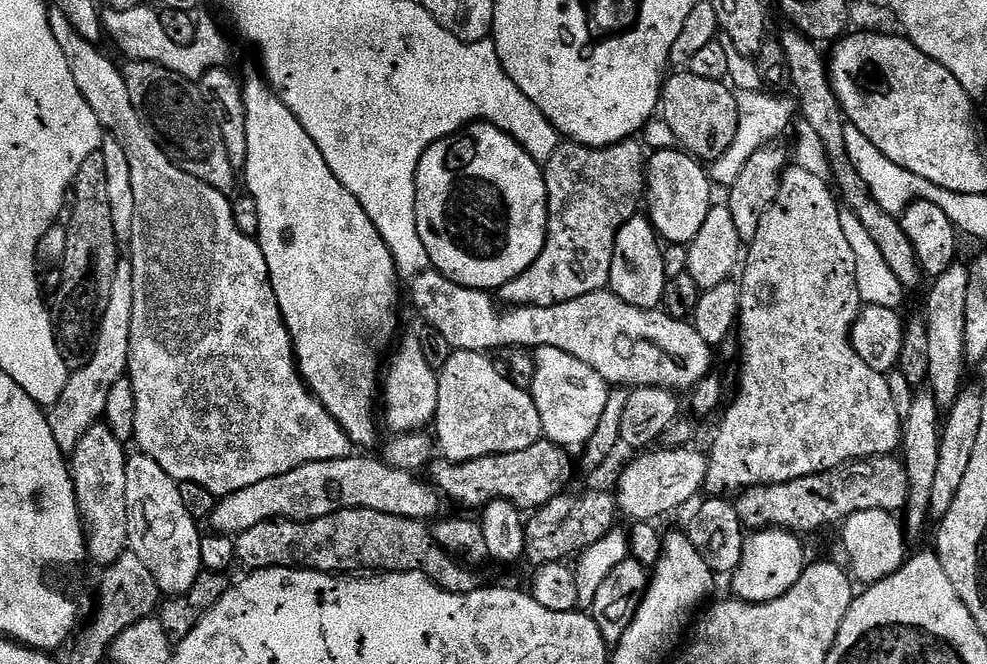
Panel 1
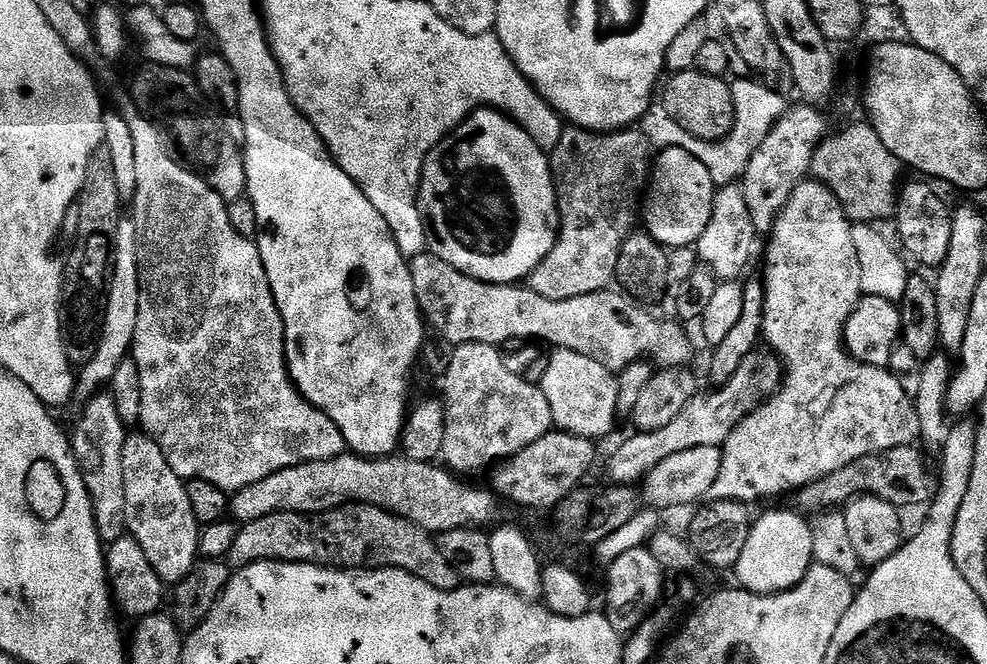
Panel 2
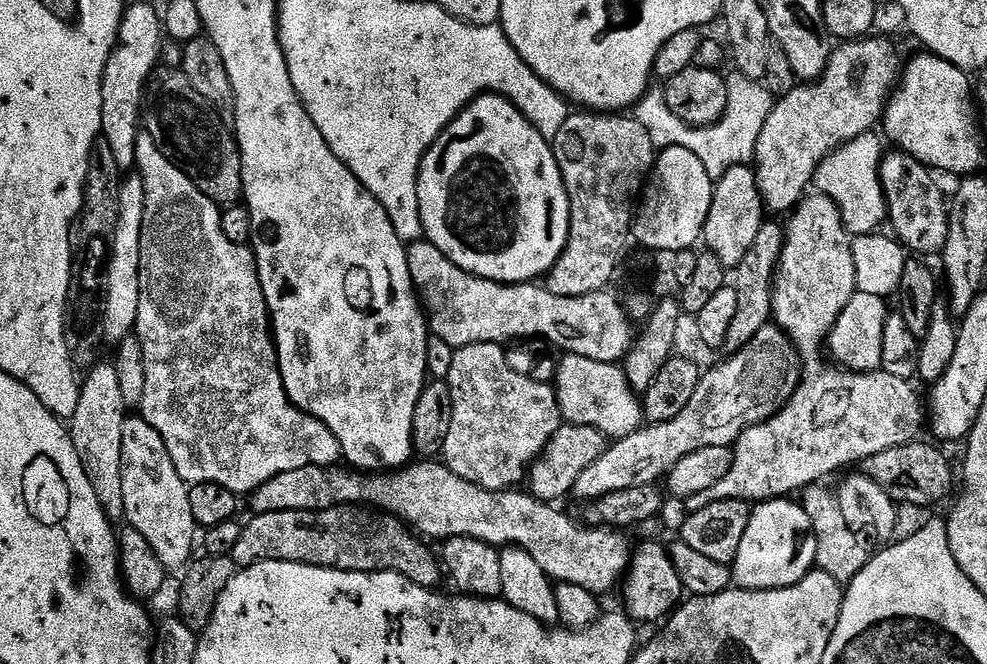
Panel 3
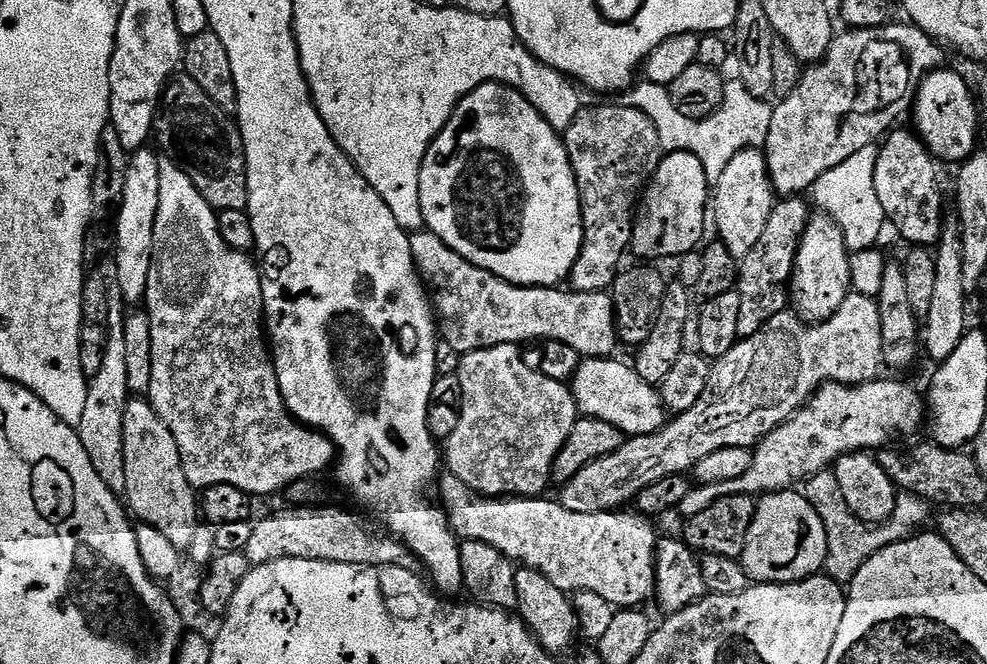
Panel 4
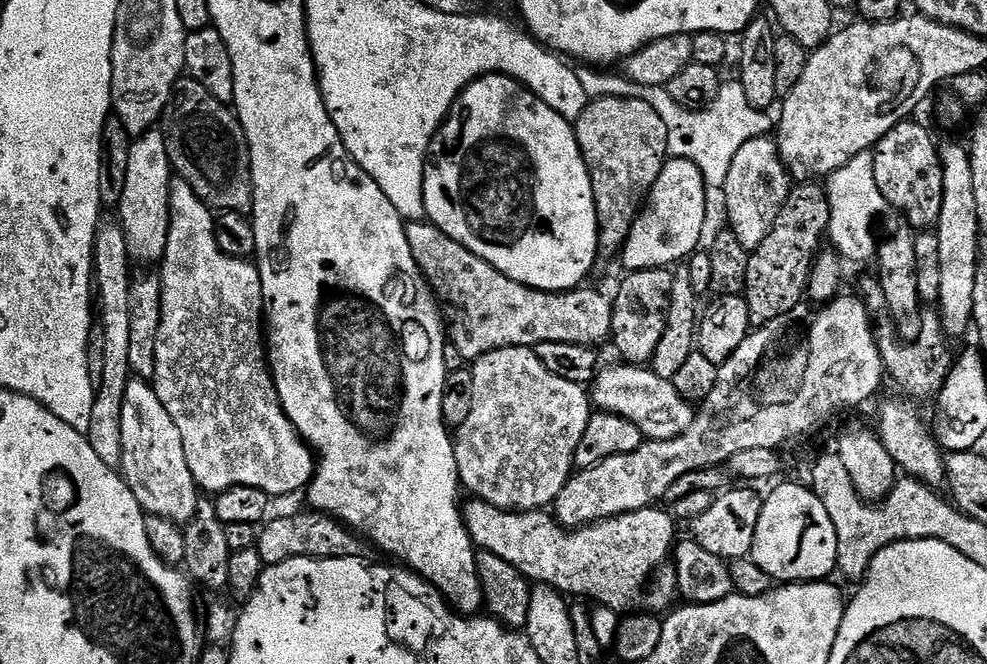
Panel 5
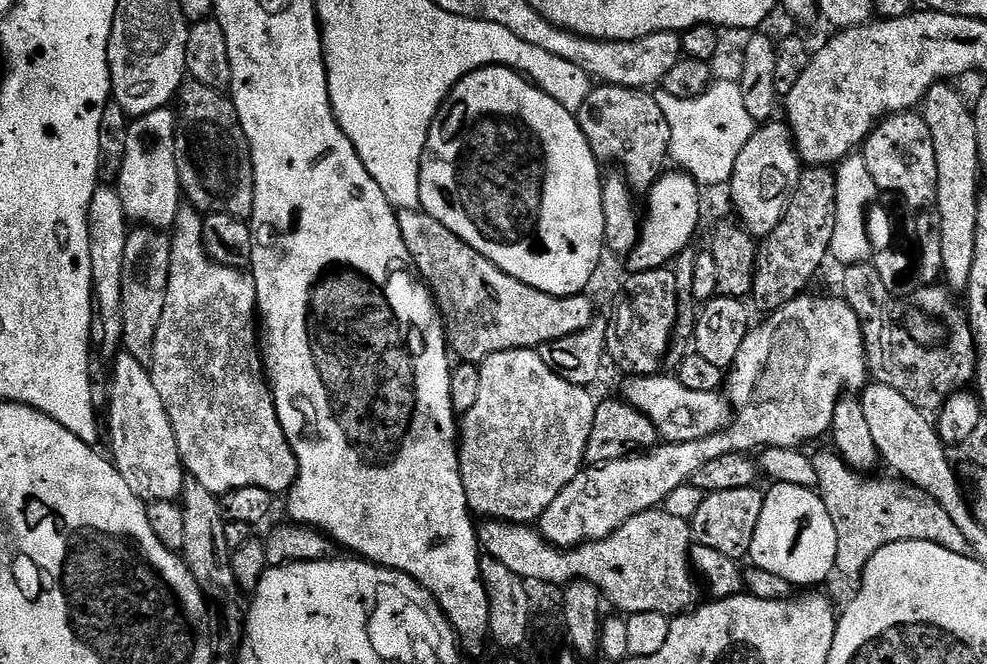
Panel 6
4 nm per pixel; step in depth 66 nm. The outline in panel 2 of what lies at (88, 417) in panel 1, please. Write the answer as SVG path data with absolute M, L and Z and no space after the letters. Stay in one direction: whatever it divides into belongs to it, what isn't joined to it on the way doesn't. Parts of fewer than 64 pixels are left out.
M131 218L121 219L118 230L114 233L114 255L112 271L108 285L108 301L106 302L106 318L102 326L102 334L98 342L98 350L88 364L79 369L76 376L75 399L87 402L101 391L103 386L111 385L114 370L129 359L134 329L138 326L138 302L140 301L140 271L138 270L138 250L136 249L136 222Z

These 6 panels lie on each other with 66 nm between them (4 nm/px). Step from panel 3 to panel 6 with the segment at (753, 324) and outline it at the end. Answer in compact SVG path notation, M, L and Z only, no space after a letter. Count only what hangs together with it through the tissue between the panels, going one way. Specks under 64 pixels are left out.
M825 165L807 167L801 173L799 186L784 211L782 221L770 235L763 237L757 247L753 297L766 306L767 311L773 312L788 305L809 289L808 284L829 257L836 210L835 171Z

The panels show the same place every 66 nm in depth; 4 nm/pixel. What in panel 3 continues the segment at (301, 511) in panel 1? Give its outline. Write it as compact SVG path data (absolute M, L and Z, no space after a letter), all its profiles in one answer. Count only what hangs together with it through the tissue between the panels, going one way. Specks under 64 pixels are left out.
M424 458L417 462L409 463L407 466L390 472L377 472L375 474L365 474L359 470L353 470L348 466L333 466L330 468L319 468L318 466L302 466L302 470L290 470L286 474L278 474L274 478L270 478L270 482L266 482L262 487L256 489L251 493L250 500L252 500L252 512L261 513L268 511L278 511L280 507L286 510L306 510L320 512L330 510L331 508L343 508L345 505L359 505L371 506L373 509L379 510L381 513L388 513L390 516L395 516L397 519L404 522L404 524L411 526L421 537L427 538L429 541L443 542L450 538L478 538L482 542L491 544L493 546L515 546L526 550L530 554L530 558L534 558L534 562L538 562L538 566L542 566L542 570L554 582L563 582L565 584L574 584L582 586L586 590L603 594L608 592L616 583L618 585L625 579L625 575L629 569L630 563L630 548L628 550L628 540L623 531L613 530L610 528L589 528L587 524L581 522L579 519L571 520L564 512L559 512L555 503L540 500L534 495L529 494L524 490L505 490L503 492L495 492L494 490L486 490L482 486L474 486L474 482L466 482L466 478L458 478L458 474L454 474L454 470L450 470L442 462L437 462L432 458Z

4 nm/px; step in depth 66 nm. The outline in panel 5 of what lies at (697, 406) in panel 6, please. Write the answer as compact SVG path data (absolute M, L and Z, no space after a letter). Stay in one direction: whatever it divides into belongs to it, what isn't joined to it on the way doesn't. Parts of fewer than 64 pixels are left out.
M619 365L603 367L590 386L590 399L599 411L618 414L634 422L647 440L673 440L690 428L695 407L678 394L671 381L658 378L656 372L641 365Z

